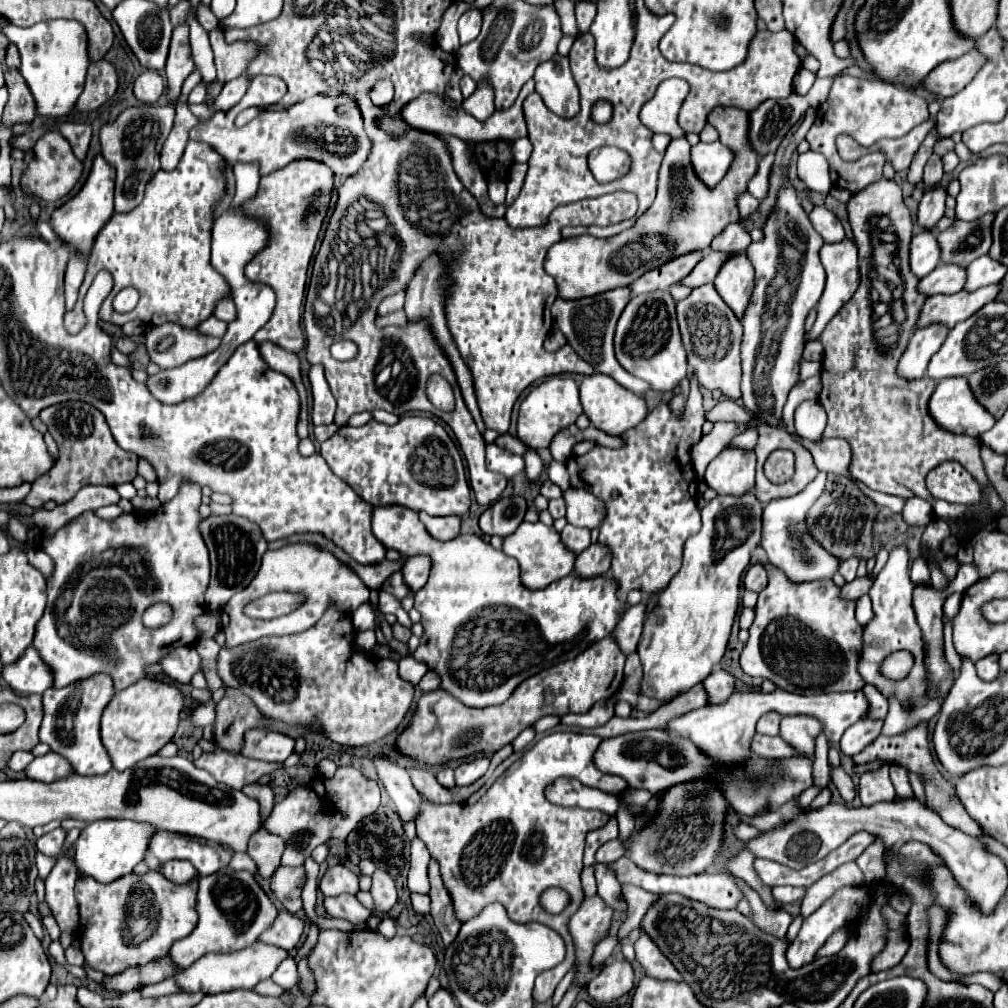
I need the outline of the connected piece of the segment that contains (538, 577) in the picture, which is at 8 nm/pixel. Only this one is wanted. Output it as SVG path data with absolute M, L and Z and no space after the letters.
M523 522L511 536L503 538L503 552L507 556L513 556L519 562L521 568L521 582L531 590L547 588L551 582L567 576L573 572L575 564L575 552L565 548L559 532L555 528L549 528L541 522Z

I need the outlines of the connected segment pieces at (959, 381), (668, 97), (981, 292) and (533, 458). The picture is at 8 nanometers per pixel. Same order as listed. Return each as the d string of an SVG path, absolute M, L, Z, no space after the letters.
M965 376L941 380L929 400L929 412L941 428L973 438L979 438L979 434L987 432L997 422L991 412L975 402Z
M679 78L664 80L657 88L653 98L644 104L640 118L645 126L654 133L665 133L673 138L683 136L677 116L690 87Z
M989 284L975 292L961 290L953 296L931 296L931 298L927 298L927 302L921 310L917 328L931 324L931 322L941 322L941 324L953 328L959 320L969 318L979 308L983 308L987 302L995 300L997 294L999 294L999 284Z
M527 446L527 448L525 448L525 454L523 454L523 460L525 460L527 478L529 478L529 480L537 480L537 476L541 474L541 466L543 466L537 450L531 448L531 446Z

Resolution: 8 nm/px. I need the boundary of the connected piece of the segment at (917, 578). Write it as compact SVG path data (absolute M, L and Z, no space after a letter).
M915 558L911 564L911 580L913 584L929 584L929 568L923 558Z

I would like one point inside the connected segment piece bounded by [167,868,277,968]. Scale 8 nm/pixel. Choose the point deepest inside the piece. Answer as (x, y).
(233, 910)

